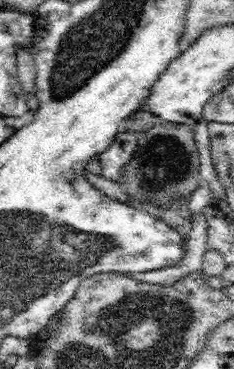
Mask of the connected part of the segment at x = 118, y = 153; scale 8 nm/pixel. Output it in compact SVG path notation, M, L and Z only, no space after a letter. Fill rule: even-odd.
M120 130L114 142L97 159L101 164L101 175L110 180L118 180L122 176L124 166L130 162L136 150L137 138L134 133Z

